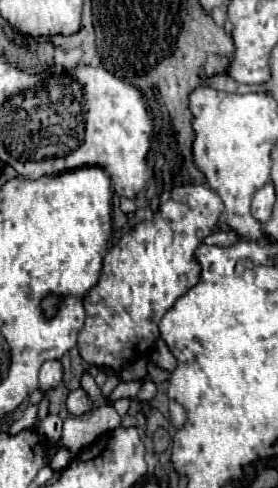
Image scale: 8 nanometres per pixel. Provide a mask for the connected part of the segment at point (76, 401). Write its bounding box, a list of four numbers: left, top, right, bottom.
[66,389,92,415]

